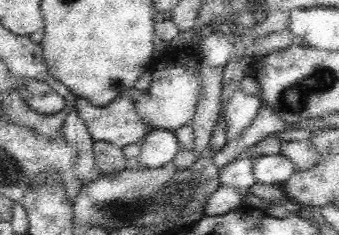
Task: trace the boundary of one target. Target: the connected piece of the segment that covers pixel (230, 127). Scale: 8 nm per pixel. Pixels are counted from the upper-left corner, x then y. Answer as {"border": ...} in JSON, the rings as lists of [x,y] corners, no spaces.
{"border":[[[241,88],[236,89],[229,97],[222,117],[226,125],[227,140],[234,140],[256,116],[261,107],[261,98],[257,94],[247,94]]]}

